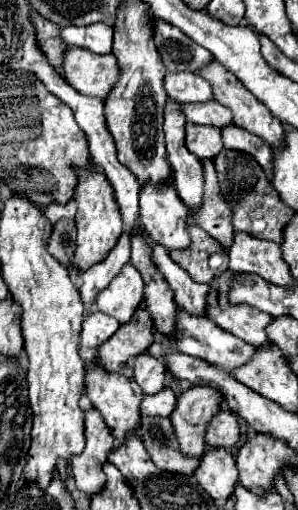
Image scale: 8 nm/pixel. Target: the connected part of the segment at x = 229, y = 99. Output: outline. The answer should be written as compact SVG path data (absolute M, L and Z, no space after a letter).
M210 62L208 66L204 66L204 70L200 70L200 76L206 78L210 84L212 84L212 92L214 92L214 100L224 104L226 108L232 110L232 116L234 116L234 122L238 126L244 126L248 132L260 136L262 140L266 140L270 146L280 146L282 144L282 126L280 126L280 120L274 118L268 108L230 72L226 70L220 62Z

